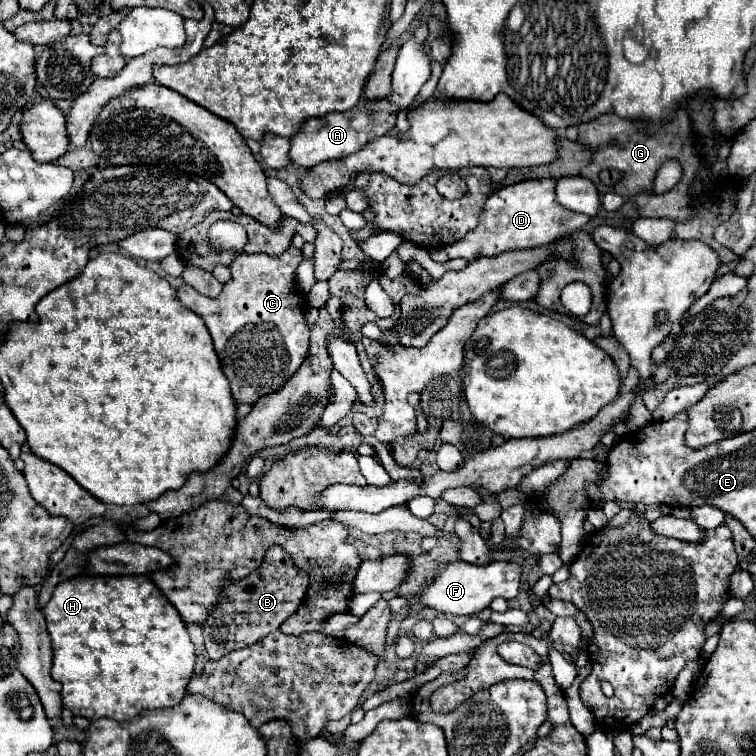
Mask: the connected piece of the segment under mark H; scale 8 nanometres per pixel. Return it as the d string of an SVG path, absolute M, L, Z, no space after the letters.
M75 576L69 578L65 582L61 582L51 600L45 604L43 608L45 620L47 620L47 628L53 640L53 668L51 668L51 676L63 684L61 690L61 698L63 698L63 706L71 710L71 714L75 716L85 716L89 720L97 720L97 718L111 718L111 720L129 720L133 716L137 716L143 710L155 710L155 708L173 708L175 704L181 702L181 698L187 692L187 684L193 676L193 668L195 668L195 648L193 642L189 640L185 622L181 620L179 612L175 610L175 606L159 592L159 588L155 586L155 582L151 582L149 576Z

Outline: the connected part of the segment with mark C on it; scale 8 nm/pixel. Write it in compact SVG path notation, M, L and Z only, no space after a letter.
M289 246L277 258L271 258L267 254L239 254L231 264L233 280L223 286L223 292L219 298L213 300L213 298L201 296L197 290L193 290L187 284L183 284L177 290L181 304L191 308L195 314L199 314L205 320L211 332L215 350L219 354L223 372L227 380L231 382L231 392L237 404L241 402L255 404L263 394L271 394L283 388L287 378L295 374L295 370L301 366L301 362L309 354L309 328L307 328L307 316L305 316L307 298L305 294L301 294L301 290L295 284L295 270L301 260L303 260L303 254L295 246Z

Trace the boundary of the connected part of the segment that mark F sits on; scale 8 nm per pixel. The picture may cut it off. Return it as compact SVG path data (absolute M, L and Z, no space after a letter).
M453 560L451 564L443 564L439 576L425 588L419 596L423 604L435 608L441 614L453 616L473 616L481 610L489 608L493 598L513 600L519 592L521 584L521 566L515 562L491 562L487 566L471 566L461 560Z

